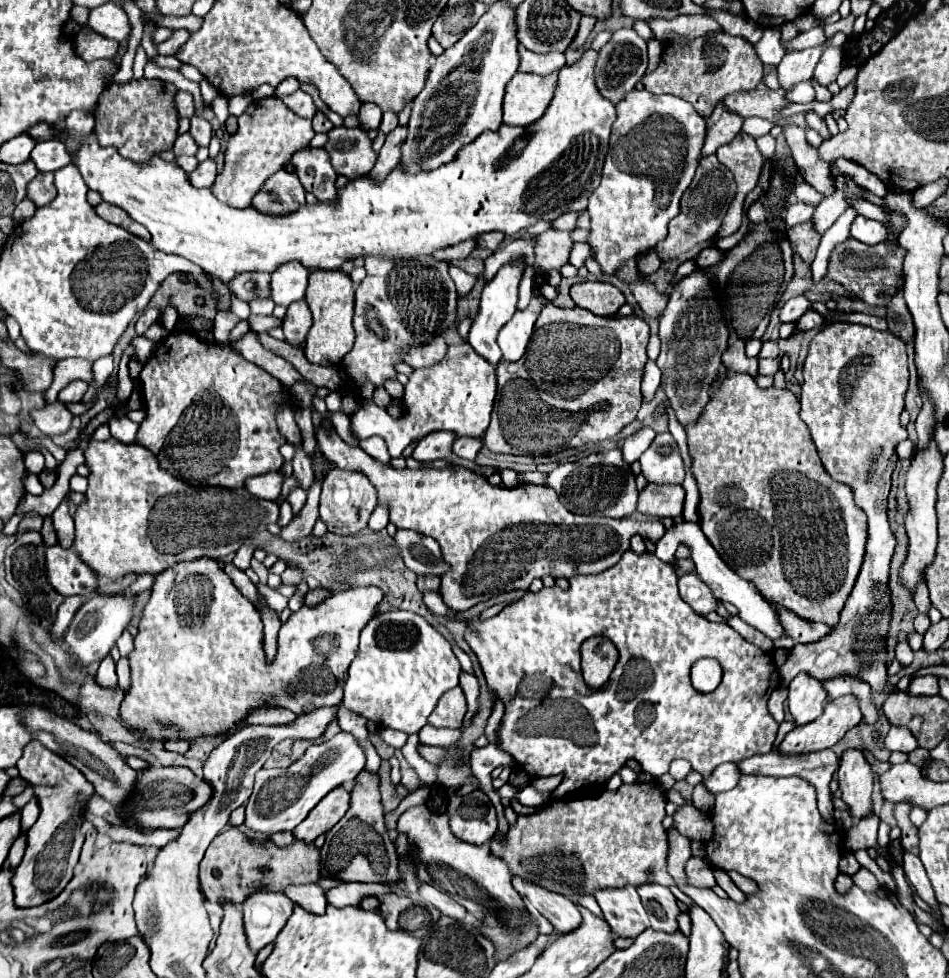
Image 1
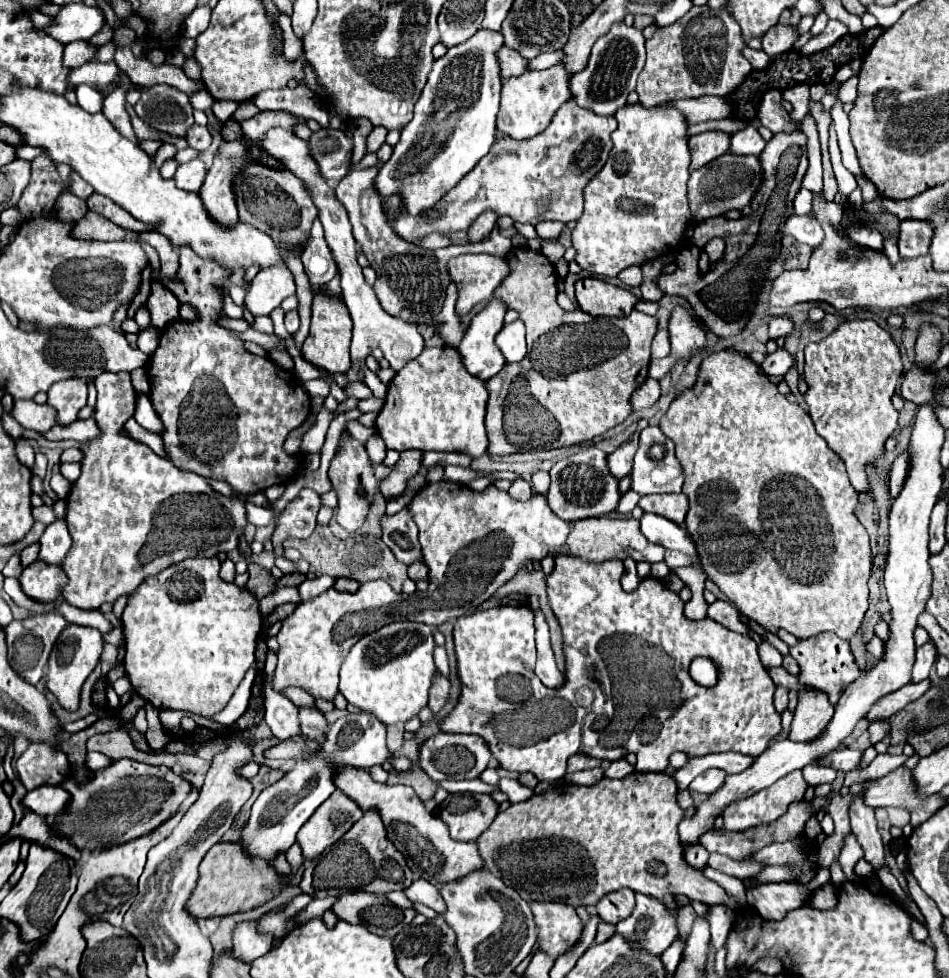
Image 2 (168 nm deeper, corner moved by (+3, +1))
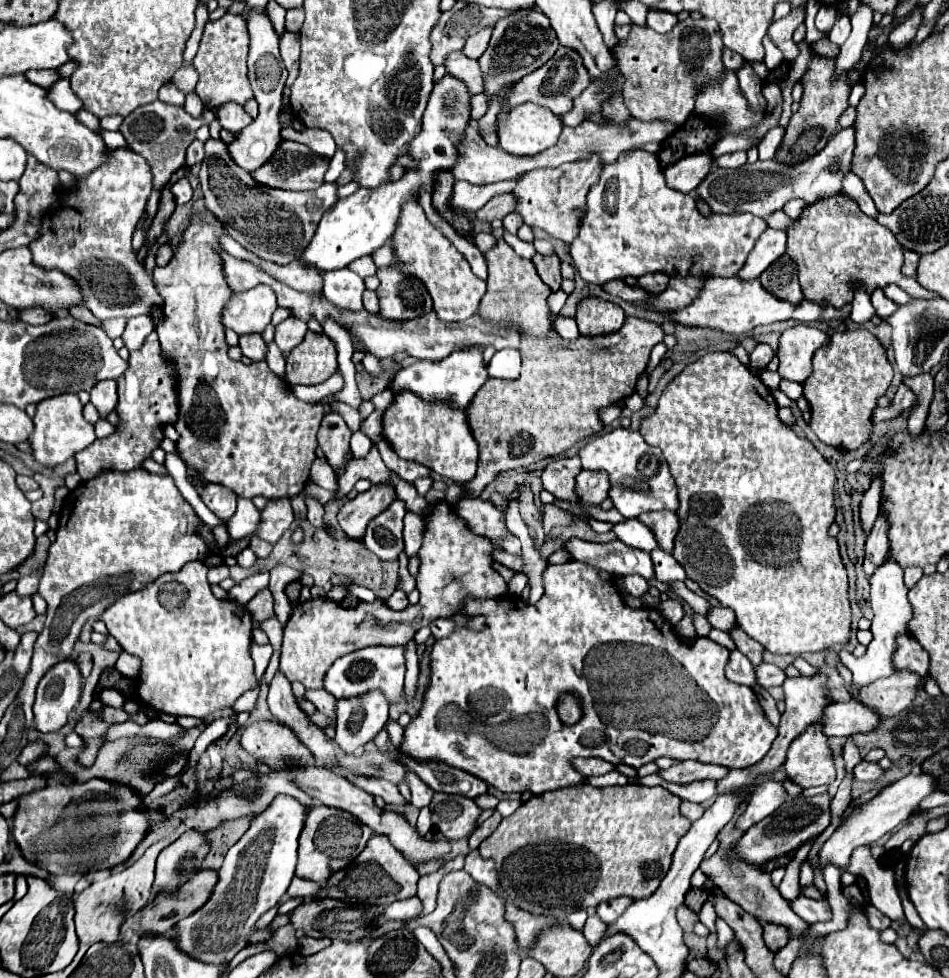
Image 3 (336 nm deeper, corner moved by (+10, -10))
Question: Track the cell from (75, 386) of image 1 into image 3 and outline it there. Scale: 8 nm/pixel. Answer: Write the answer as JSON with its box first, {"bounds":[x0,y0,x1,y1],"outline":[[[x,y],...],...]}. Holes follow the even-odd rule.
{"bounds":[29,394,95,466],"outline":[[[63,394],[63,396],[41,400],[37,404],[37,414],[33,418],[35,430],[29,436],[29,440],[31,440],[31,446],[33,446],[33,456],[43,466],[63,464],[67,458],[75,456],[75,452],[87,448],[95,440],[93,424],[89,424],[83,418],[81,410],[83,410],[83,404],[79,402],[77,394]]]}

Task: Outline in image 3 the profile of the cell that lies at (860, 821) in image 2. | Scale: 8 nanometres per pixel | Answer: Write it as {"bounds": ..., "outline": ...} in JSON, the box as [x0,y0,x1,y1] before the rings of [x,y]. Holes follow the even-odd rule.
{"bounds":[847,846,903,922],"outline":[[[859,846],[851,854],[847,872],[863,876],[867,882],[867,891],[872,905],[889,916],[893,922],[903,922],[903,908],[897,894],[895,870],[881,866],[873,856],[869,846]]]}

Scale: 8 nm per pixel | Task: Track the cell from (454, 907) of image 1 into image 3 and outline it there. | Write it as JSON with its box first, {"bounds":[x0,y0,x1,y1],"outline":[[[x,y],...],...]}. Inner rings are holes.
{"bounds":[385,896,423,920],"outline":[[[413,896],[413,898],[407,898],[407,900],[399,900],[399,902],[393,902],[385,908],[385,920],[407,920],[407,918],[415,918],[423,912],[423,902]]]}

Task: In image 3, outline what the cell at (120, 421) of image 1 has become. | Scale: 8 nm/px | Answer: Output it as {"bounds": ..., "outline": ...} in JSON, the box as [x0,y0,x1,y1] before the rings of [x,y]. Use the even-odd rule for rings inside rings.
{"bounds":[187,476,237,520],"outline":[[[187,476],[187,480],[195,488],[195,492],[201,496],[205,506],[213,514],[217,514],[221,520],[229,520],[235,514],[235,508],[237,508],[235,492],[231,492],[229,488],[221,484],[215,486],[211,482],[201,482],[199,478],[193,478],[193,476]]]}

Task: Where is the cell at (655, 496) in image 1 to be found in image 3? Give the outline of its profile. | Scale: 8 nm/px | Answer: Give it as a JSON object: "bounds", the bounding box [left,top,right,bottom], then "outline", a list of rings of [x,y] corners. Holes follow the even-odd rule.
{"bounds":[639,510,679,552],"outline":[[[667,510],[643,512],[639,516],[639,520],[651,528],[655,538],[659,540],[659,546],[665,552],[673,550],[673,540],[675,540],[677,530],[679,530],[679,518],[677,518],[675,512],[667,512]]]}

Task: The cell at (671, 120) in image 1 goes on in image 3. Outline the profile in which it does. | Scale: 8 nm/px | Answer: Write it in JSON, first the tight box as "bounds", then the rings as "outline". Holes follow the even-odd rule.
{"bounds":[571,150,767,286],"outline":[[[627,150],[615,162],[603,166],[601,180],[589,190],[579,234],[571,242],[571,256],[579,276],[599,286],[615,278],[643,276],[649,272],[665,272],[669,276],[735,276],[765,230],[767,222],[751,214],[711,214],[703,218],[693,194],[677,192],[665,184],[665,170],[657,154]]]}

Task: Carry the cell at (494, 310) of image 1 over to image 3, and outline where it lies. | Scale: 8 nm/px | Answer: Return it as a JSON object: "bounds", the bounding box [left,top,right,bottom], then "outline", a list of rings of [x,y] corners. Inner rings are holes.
{"bounds":[393,346,489,408],"outline":[[[471,346],[471,348],[463,348],[459,352],[453,352],[451,356],[431,364],[431,360],[419,360],[409,368],[403,368],[397,372],[395,380],[393,380],[393,392],[397,394],[399,390],[411,390],[419,396],[423,396],[425,400],[447,400],[457,408],[465,408],[473,396],[477,394],[477,390],[483,386],[483,382],[487,382],[489,374],[487,374],[487,364],[483,358],[483,348],[479,346]]]}

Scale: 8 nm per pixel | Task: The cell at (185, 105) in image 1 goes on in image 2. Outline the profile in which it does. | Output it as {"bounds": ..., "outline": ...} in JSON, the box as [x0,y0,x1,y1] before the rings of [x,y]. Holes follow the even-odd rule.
{"bounds":[134,85,194,137],"outline":[[[170,85],[144,89],[134,111],[152,129],[172,137],[186,137],[186,131],[194,123],[194,109],[188,95]]]}

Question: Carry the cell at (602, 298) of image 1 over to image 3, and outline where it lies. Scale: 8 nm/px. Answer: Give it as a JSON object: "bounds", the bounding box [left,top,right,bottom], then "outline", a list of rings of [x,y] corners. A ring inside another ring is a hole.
{"bounds":[575,296,623,334],"outline":[[[585,296],[577,304],[575,314],[581,334],[607,334],[617,332],[623,326],[623,308],[615,302],[607,302],[597,296]]]}

